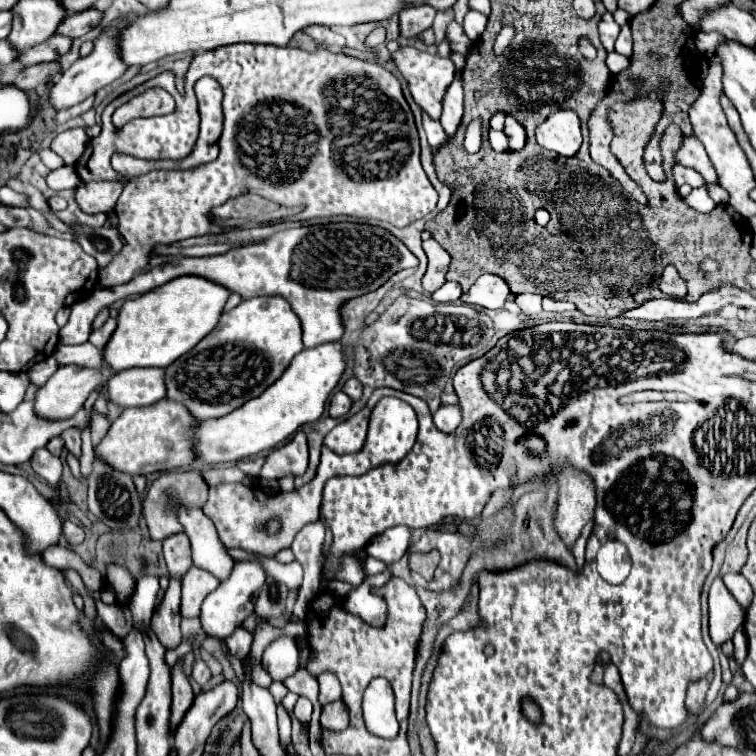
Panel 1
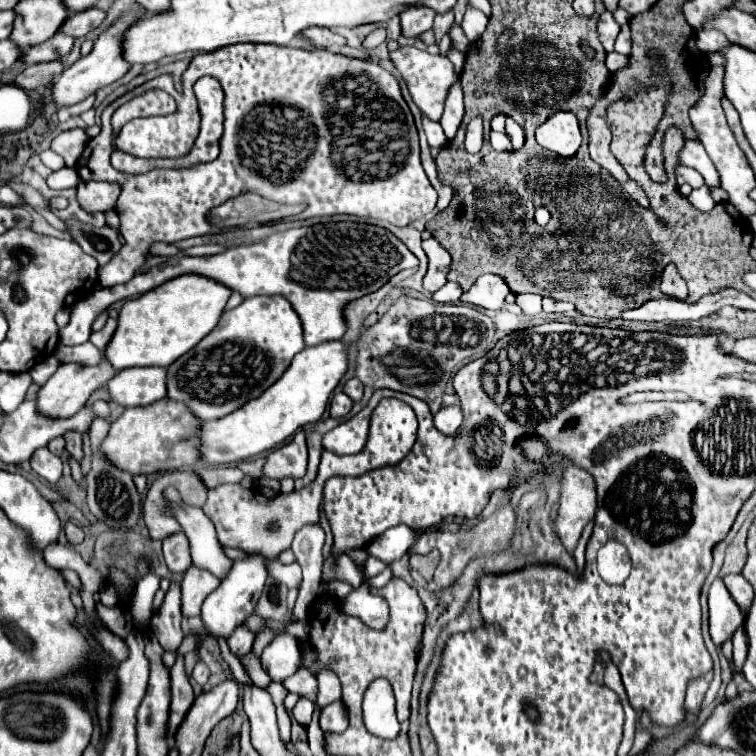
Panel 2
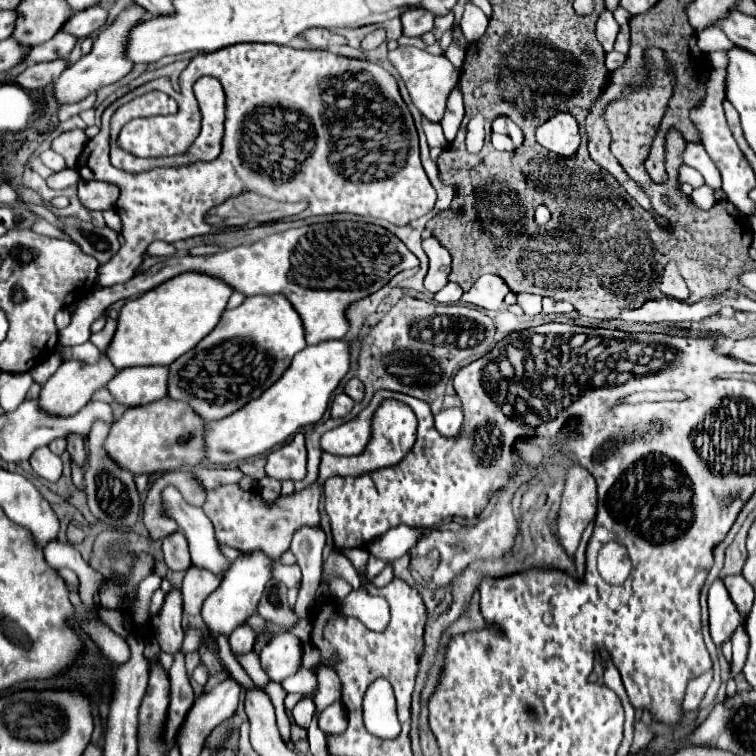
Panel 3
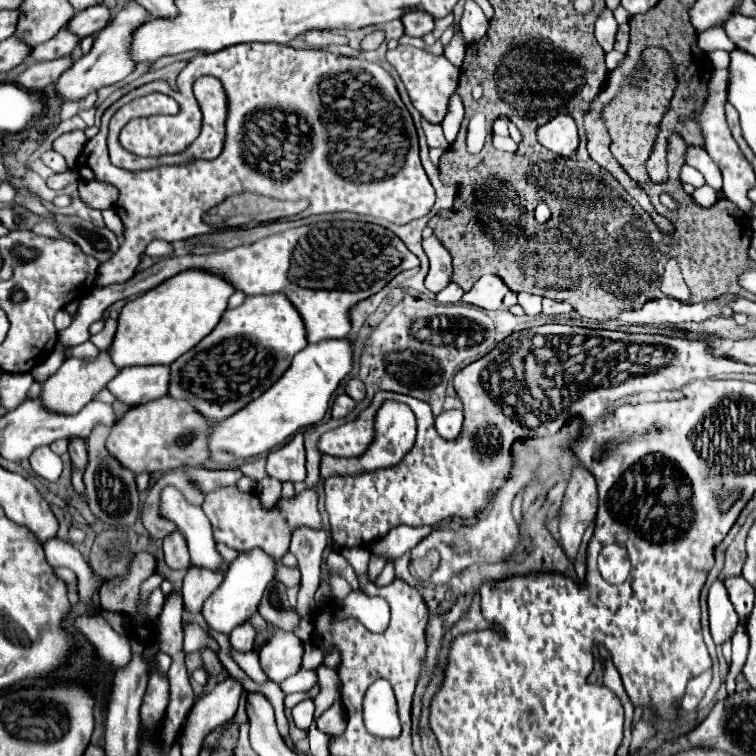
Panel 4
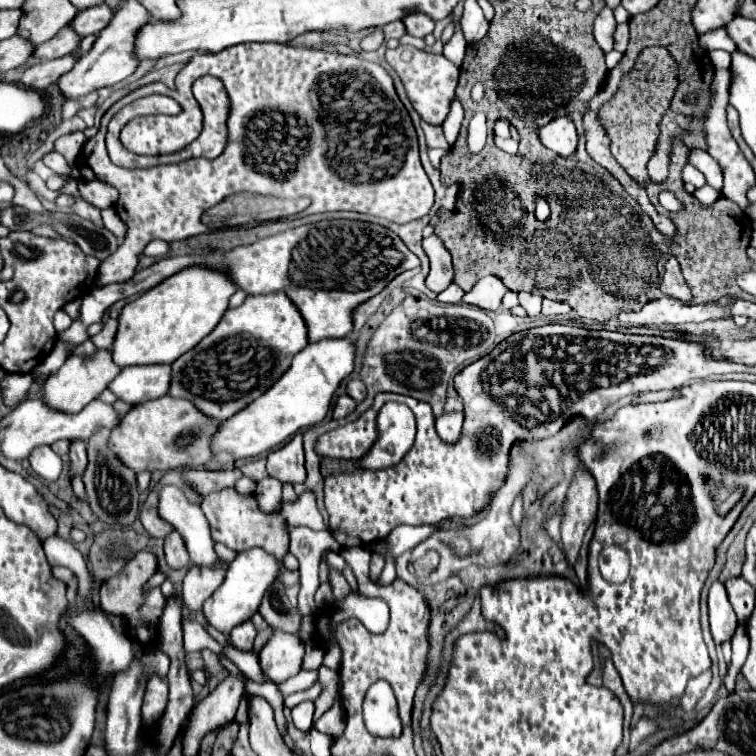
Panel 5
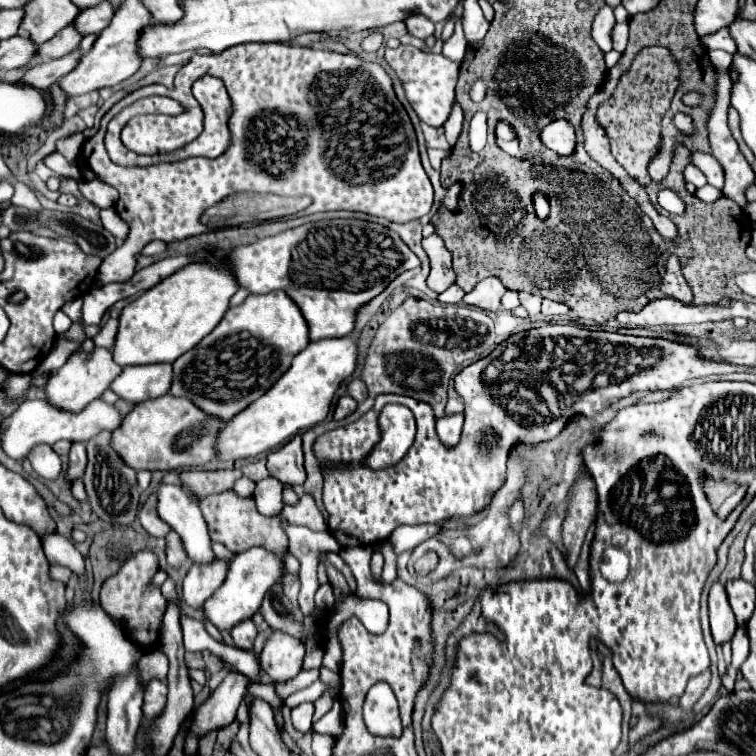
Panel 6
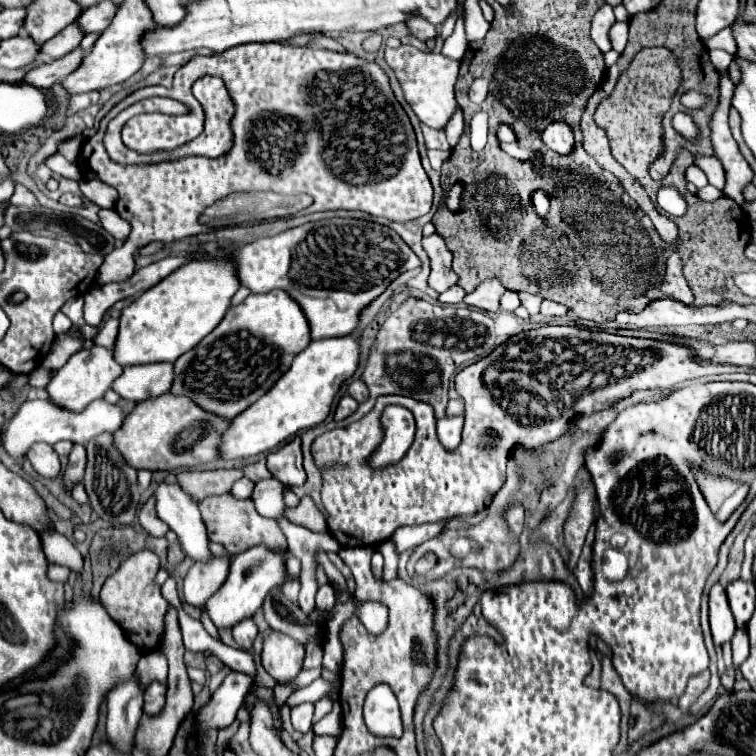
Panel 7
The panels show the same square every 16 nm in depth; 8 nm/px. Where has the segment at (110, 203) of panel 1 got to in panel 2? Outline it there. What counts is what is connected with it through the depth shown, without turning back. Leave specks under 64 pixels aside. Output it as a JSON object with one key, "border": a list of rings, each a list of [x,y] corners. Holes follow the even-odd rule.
{"border":[[[80,182],[76,190],[82,208],[90,212],[108,212],[114,210],[122,186],[118,182]]]}

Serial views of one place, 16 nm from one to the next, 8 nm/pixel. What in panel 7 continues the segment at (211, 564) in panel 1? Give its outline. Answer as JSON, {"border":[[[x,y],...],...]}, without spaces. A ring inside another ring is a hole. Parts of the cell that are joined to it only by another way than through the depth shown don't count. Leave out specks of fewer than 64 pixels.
{"border":[[[160,484],[156,490],[156,512],[172,532],[178,534],[184,552],[194,562],[212,560],[210,540],[206,524],[200,516],[198,504],[178,486],[178,484]]]}

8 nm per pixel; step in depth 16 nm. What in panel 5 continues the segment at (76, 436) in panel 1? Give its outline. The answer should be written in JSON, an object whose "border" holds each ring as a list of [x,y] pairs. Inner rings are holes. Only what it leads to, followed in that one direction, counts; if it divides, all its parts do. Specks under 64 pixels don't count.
{"border":[[[74,440],[70,444],[70,462],[72,462],[72,468],[70,468],[72,474],[84,472],[84,468],[86,468],[86,444],[82,440]]]}

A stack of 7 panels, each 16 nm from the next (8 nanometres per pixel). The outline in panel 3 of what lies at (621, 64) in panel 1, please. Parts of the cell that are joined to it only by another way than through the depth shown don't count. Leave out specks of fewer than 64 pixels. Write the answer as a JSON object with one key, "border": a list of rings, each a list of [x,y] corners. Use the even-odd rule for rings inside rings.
{"border":[[[610,52],[606,54],[606,66],[610,68],[610,72],[622,68],[626,64],[626,56],[624,54],[618,54],[618,52]]]}

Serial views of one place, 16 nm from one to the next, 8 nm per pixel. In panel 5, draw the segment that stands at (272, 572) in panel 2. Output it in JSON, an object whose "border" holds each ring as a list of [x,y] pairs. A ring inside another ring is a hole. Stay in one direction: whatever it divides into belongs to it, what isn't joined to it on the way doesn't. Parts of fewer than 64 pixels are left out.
{"border":[[[280,565],[278,580],[285,586],[292,586],[299,582],[299,571],[290,571],[283,565]]]}

